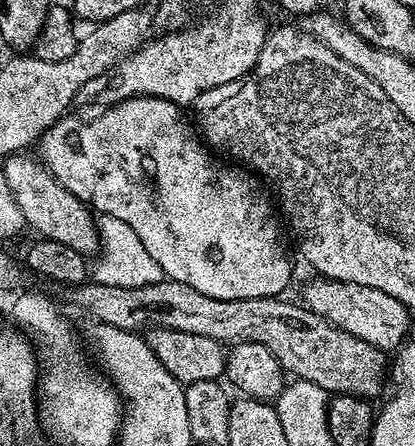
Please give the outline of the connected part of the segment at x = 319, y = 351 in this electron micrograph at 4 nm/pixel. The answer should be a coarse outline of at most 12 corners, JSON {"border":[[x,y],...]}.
{"border":[[170,280],[66,287],[122,330],[265,344],[331,396],[384,393],[384,351],[279,296]]}

